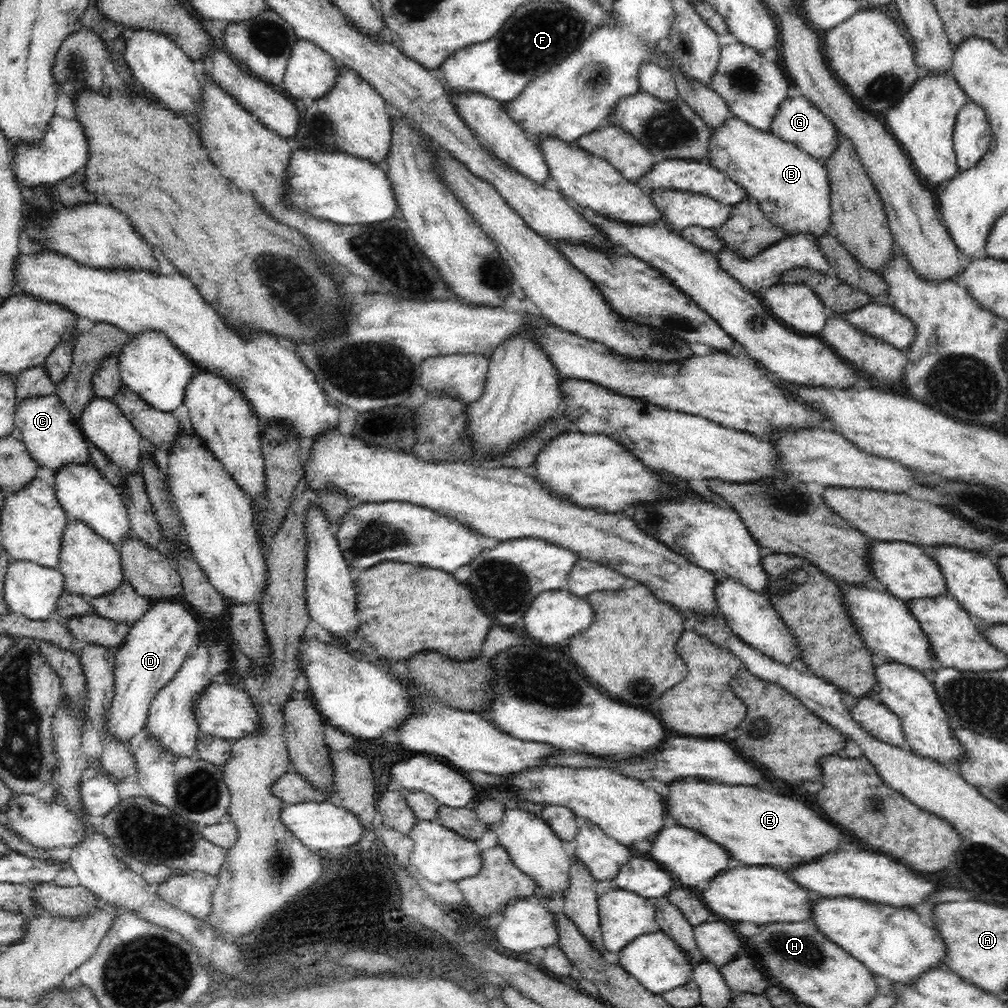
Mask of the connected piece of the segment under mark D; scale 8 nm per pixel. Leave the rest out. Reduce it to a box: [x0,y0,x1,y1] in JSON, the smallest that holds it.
[105,599,211,745]

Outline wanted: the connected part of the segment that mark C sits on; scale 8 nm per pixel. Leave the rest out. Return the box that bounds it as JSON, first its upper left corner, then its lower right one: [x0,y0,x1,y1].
[15,394,90,474]

